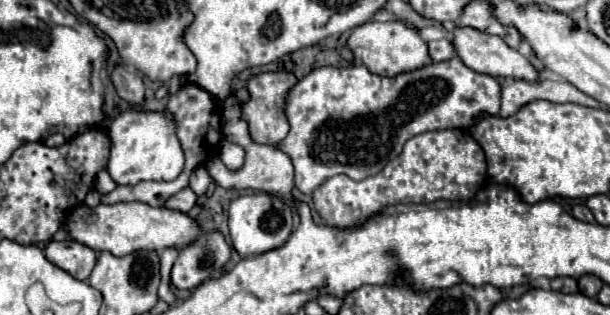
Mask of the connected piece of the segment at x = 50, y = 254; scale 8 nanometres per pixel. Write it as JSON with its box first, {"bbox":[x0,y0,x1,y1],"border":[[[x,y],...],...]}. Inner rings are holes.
{"bbox":[44,240,96,280],"border":[[[52,240],[46,246],[44,254],[54,266],[62,268],[76,280],[86,280],[96,264],[94,250],[76,240],[64,240],[64,242]]]}

